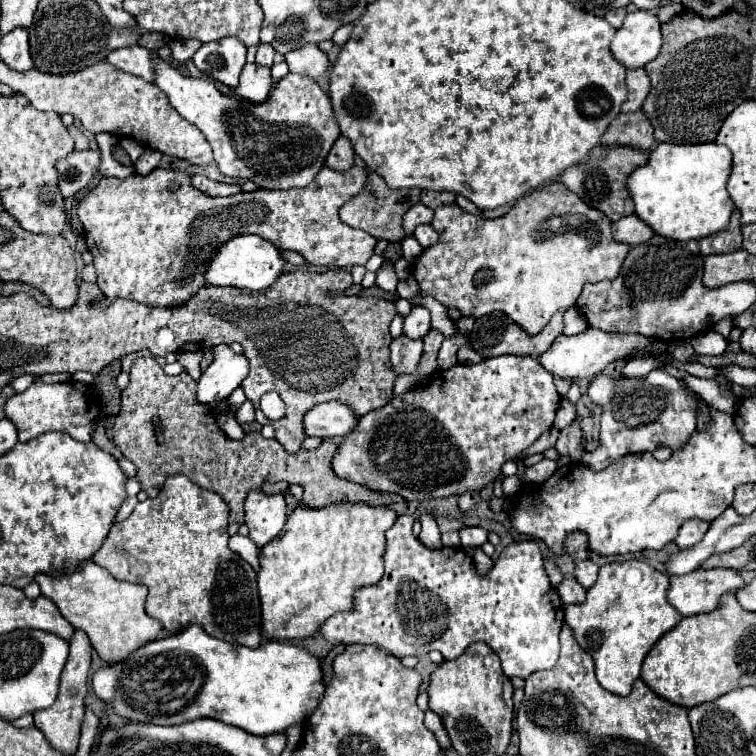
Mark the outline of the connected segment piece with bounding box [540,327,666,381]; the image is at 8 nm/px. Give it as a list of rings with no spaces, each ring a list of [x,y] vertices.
[[[588,327],[586,331],[578,333],[578,335],[572,335],[572,337],[566,337],[566,335],[560,335],[546,353],[540,355],[540,363],[552,373],[552,375],[558,375],[558,377],[564,377],[564,379],[588,379],[588,377],[594,377],[598,375],[600,371],[606,369],[606,365],[614,363],[614,361],[620,361],[620,359],[626,359],[630,353],[634,351],[648,351],[648,349],[660,349],[664,351],[666,349],[666,343],[662,341],[654,341],[650,337],[644,337],[644,335],[630,335],[630,333],[606,333],[606,331],[598,331],[598,329],[592,329]]]

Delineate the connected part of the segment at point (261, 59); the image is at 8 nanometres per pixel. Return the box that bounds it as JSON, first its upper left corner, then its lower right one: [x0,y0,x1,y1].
[256,43,274,67]

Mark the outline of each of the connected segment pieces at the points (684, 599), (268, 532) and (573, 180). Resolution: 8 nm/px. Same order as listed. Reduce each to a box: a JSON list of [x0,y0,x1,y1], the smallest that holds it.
[[668,569,744,615],[244,491,286,547],[560,143,650,221]]

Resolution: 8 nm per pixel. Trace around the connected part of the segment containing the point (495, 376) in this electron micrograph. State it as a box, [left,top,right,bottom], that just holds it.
[332,355,560,501]

